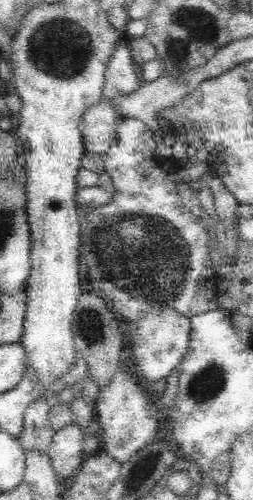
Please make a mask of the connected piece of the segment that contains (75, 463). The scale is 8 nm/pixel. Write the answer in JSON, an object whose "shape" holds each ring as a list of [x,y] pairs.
{"shape":[[[76,423],[54,431],[47,453],[58,476],[64,478],[73,476],[87,458],[82,441],[83,430]]]}

